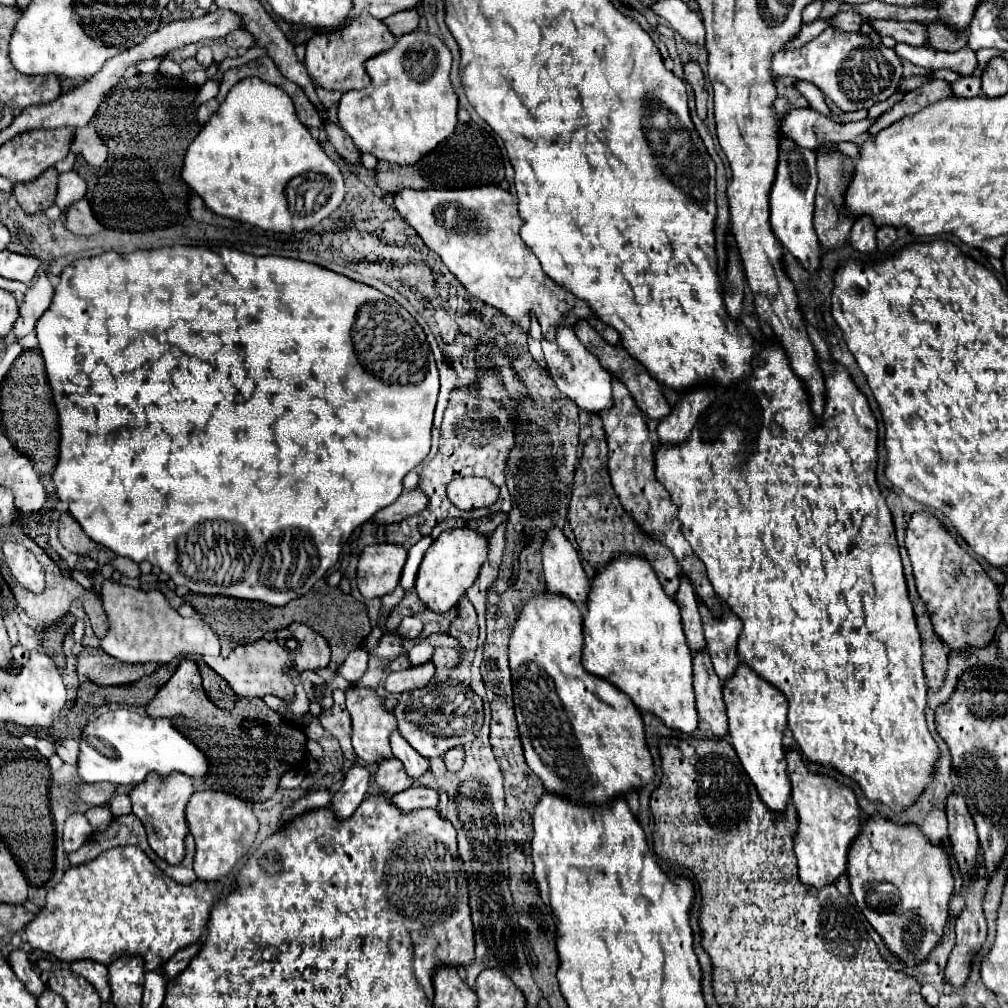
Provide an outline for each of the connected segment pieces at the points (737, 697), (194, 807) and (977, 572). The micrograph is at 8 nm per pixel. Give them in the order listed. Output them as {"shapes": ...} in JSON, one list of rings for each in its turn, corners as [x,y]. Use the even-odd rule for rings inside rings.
{"shapes":[[[[744,662],[736,668],[736,674],[732,674],[732,678],[724,680],[722,694],[730,724],[728,740],[734,746],[746,774],[750,776],[762,802],[770,810],[784,810],[790,798],[790,780],[786,774],[786,758],[782,746],[788,710],[786,696],[770,682],[764,682],[764,678],[758,678],[758,674],[750,670],[750,666],[744,666]]],[[[200,790],[192,794],[186,806],[186,822],[196,840],[194,872],[200,880],[220,880],[228,876],[250,850],[258,832],[258,820],[244,800],[214,790]]],[[[932,512],[912,514],[906,528],[906,550],[914,568],[916,590],[926,602],[940,640],[944,640],[950,650],[986,646],[1000,626],[1000,592],[978,560],[974,560],[958,544],[958,540]]]]}

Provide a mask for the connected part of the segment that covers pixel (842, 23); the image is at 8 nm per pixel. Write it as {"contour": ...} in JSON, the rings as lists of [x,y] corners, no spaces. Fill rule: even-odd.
{"contour":[[[838,12],[832,18],[832,26],[848,32],[858,32],[862,24],[870,24],[870,18],[860,18],[856,12]]]}

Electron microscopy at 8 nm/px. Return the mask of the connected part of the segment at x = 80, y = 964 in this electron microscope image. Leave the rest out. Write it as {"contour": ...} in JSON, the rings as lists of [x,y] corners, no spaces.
{"contour":[[[76,960],[72,962],[72,972],[80,974],[82,978],[86,978],[96,992],[100,994],[102,1002],[110,1000],[110,984],[108,984],[108,968],[100,962],[92,962],[92,960]]]}

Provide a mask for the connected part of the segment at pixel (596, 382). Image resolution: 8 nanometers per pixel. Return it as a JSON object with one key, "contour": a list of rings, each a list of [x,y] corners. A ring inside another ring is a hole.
{"contour":[[[558,326],[556,328],[556,338],[554,340],[542,340],[546,364],[548,364],[548,374],[556,382],[562,394],[566,394],[570,400],[576,402],[578,408],[584,408],[592,414],[610,408],[612,406],[612,388],[610,388],[610,374],[588,354],[588,348],[576,338],[574,330],[568,326]]]}

